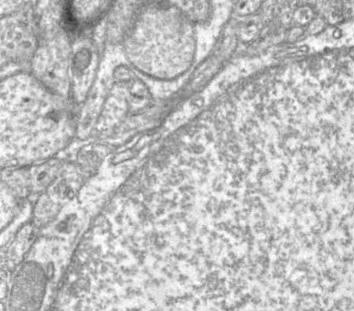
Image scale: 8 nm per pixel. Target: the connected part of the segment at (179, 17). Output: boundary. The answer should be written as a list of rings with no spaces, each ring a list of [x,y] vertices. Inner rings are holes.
[[[148,4],[122,42],[129,61],[143,73],[157,79],[172,79],[192,64],[196,49],[193,23],[172,4]]]

